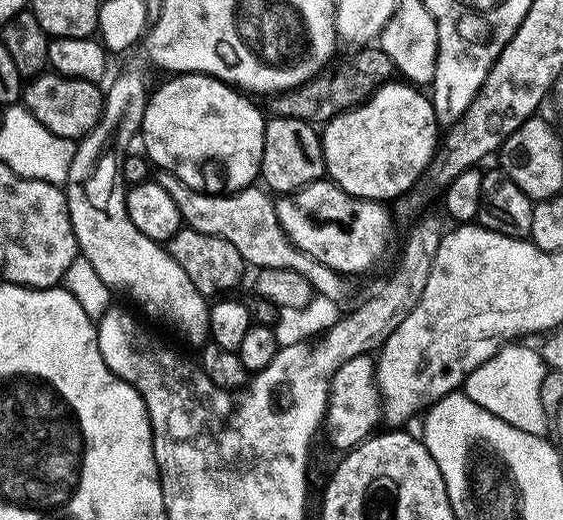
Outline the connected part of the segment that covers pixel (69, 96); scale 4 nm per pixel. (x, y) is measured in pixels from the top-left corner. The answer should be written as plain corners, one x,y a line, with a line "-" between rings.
46,71
28,82
23,101
30,113
60,137
80,139
87,136
99,123
105,110
105,94
100,84
92,81
77,81
74,77
62,77
59,73

